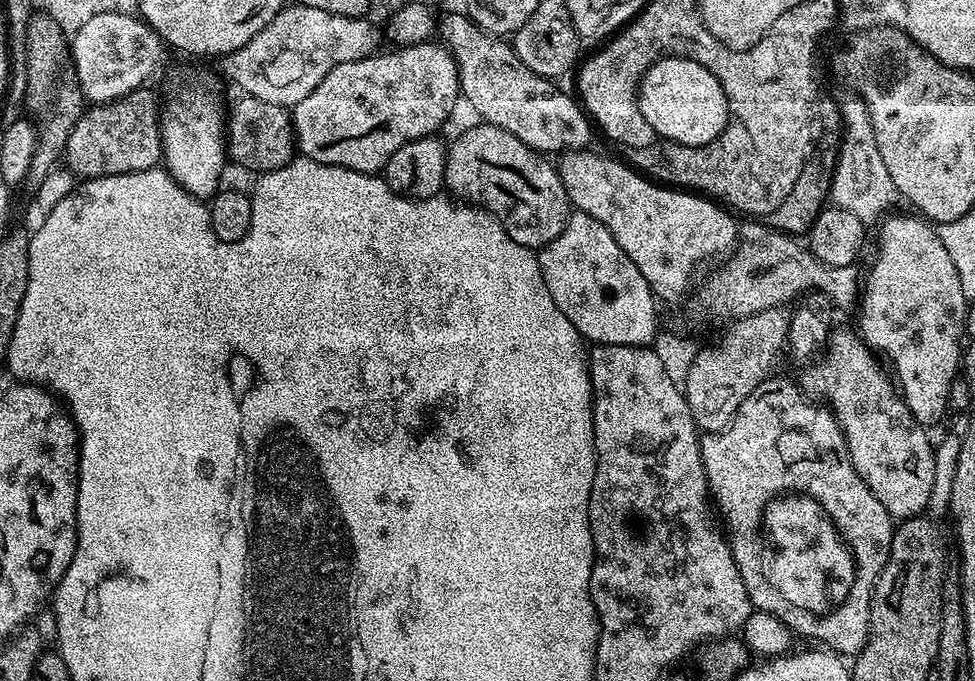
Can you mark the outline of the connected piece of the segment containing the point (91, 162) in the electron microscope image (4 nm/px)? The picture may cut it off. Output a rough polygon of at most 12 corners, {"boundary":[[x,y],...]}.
{"boundary":[[143,86],[89,107],[64,147],[77,178],[162,160],[161,113]]}

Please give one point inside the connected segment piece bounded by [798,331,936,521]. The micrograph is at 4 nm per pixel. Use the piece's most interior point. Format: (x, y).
(890, 451)

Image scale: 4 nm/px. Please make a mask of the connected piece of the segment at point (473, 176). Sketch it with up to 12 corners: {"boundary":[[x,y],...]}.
{"boundary":[[483,122],[447,150],[444,187],[533,250],[570,205],[551,159]]}

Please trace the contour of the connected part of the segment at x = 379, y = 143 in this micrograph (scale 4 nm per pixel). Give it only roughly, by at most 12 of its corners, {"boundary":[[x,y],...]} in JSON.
{"boundary":[[439,42],[336,66],[290,109],[305,160],[383,173],[461,99]]}

